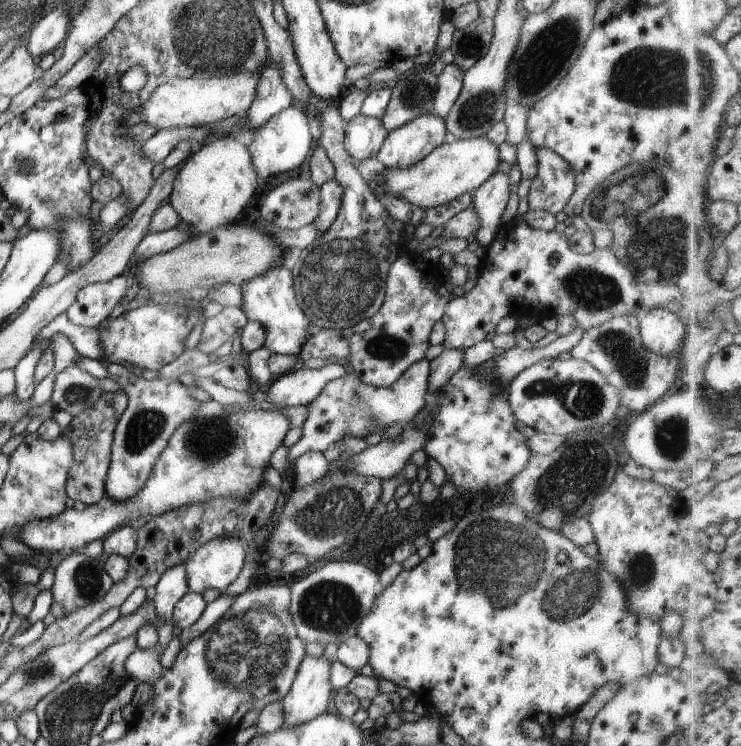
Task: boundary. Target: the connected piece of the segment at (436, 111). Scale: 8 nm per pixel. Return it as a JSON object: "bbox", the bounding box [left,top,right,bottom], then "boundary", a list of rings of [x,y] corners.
{"bbox":[431,63,463,118],"boundary":[[[453,63],[447,64],[436,78],[437,88],[431,106],[431,114],[439,116],[439,118],[445,118],[451,110],[455,98],[461,92],[463,71]]]}

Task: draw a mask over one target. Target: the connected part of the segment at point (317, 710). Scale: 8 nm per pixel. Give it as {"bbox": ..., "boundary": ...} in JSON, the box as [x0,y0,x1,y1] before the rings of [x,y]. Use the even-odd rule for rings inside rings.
{"bbox":[280,653,331,728],"boundary":[[[305,653],[290,689],[281,700],[283,724],[280,728],[299,726],[325,712],[331,692],[329,664],[324,655],[313,658]]]}

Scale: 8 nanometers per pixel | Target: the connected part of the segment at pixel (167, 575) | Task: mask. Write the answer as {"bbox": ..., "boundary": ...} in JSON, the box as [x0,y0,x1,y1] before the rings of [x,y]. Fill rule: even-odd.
{"bbox":[151,564,187,624],"boundary":[[[175,564],[157,580],[153,586],[155,594],[151,602],[155,608],[157,622],[172,624],[172,610],[174,604],[187,593],[187,582],[185,582],[185,568],[183,564]]]}

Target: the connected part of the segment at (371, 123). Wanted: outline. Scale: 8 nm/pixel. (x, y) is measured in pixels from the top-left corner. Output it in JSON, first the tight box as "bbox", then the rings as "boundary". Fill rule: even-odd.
{"bbox":[343,113,387,162],"boundary":[[[358,113],[346,122],[343,148],[354,162],[359,162],[375,156],[387,134],[379,119]]]}

